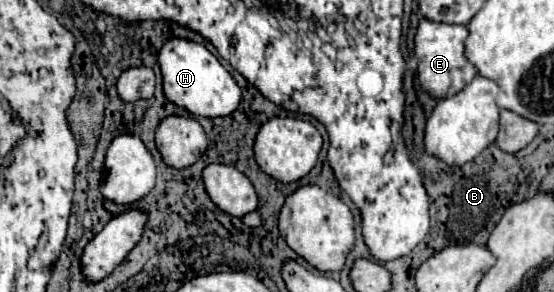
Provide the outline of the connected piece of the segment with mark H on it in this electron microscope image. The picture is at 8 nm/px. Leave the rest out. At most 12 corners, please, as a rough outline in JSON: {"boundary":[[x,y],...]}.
{"boundary":[[202,44],[158,50],[164,96],[194,116],[228,116],[240,86]]}

